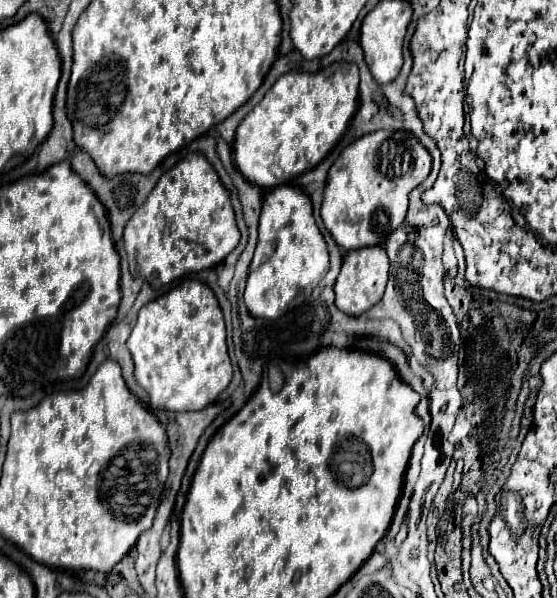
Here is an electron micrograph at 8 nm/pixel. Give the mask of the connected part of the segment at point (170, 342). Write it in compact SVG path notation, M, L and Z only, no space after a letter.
M203 283L177 287L161 299L147 303L127 339L127 349L135 363L135 381L147 391L149 405L165 411L197 411L211 405L217 395L231 383L231 361L225 343L225 321L217 299Z

